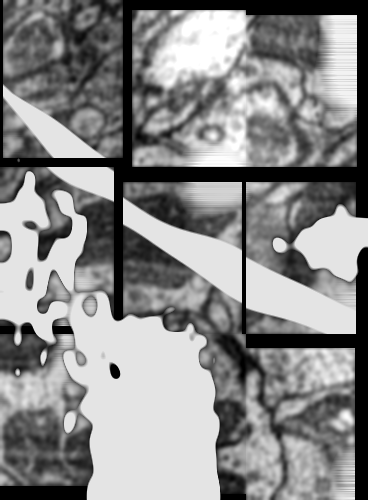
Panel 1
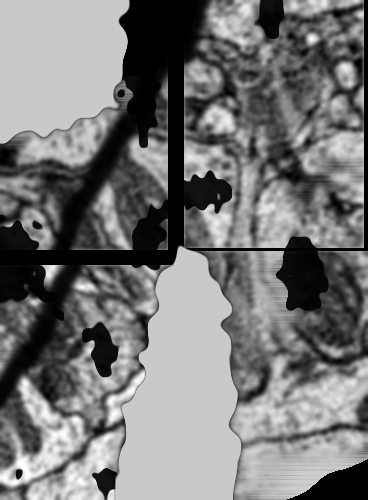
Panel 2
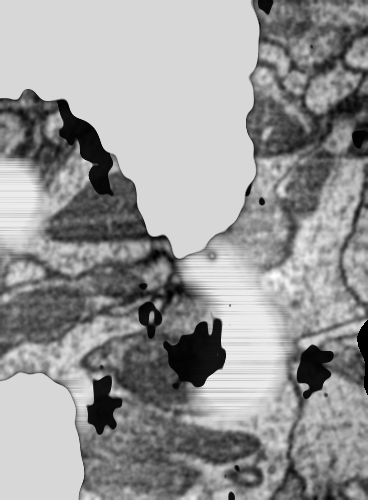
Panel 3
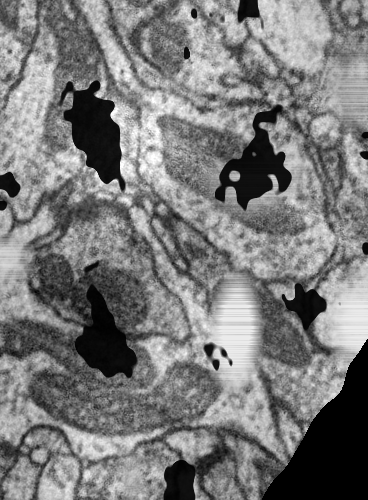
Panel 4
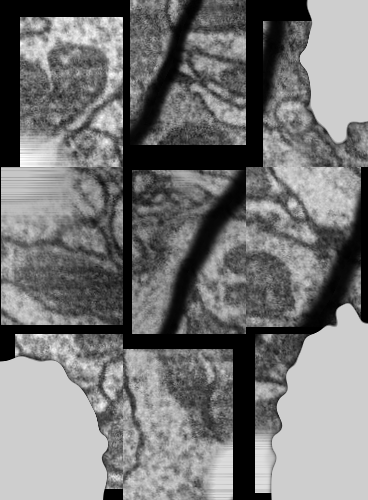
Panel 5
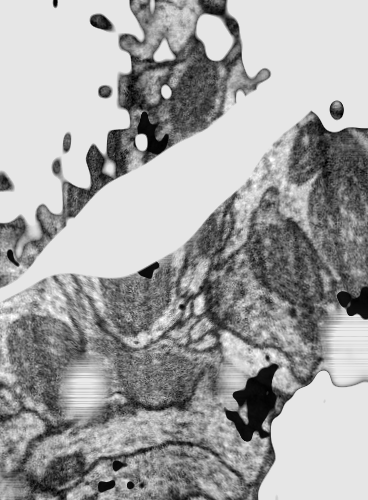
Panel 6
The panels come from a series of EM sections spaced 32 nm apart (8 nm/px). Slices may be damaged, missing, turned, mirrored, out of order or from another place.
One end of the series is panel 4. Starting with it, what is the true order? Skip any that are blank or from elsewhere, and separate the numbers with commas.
4, 1, 5, 3, 6, 2

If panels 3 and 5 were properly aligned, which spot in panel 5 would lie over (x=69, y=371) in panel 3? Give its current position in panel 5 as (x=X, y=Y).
(x=60, y=34)

